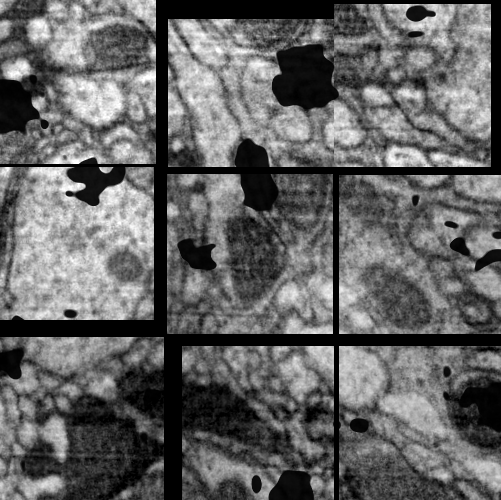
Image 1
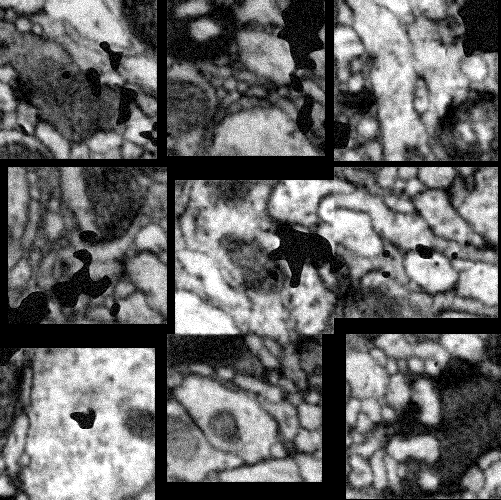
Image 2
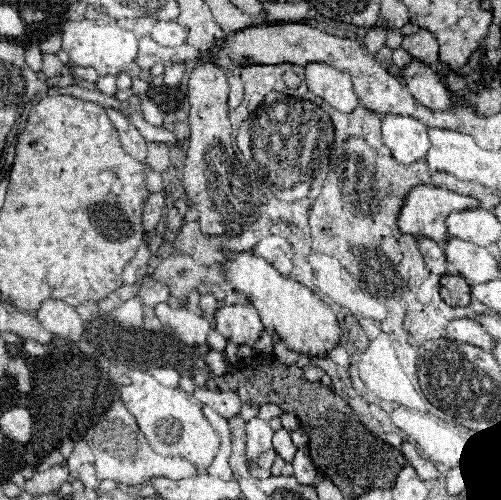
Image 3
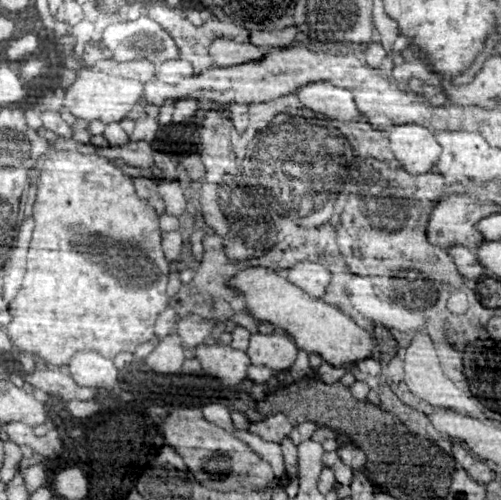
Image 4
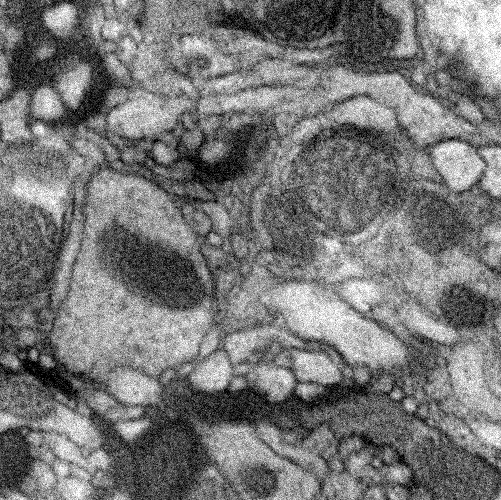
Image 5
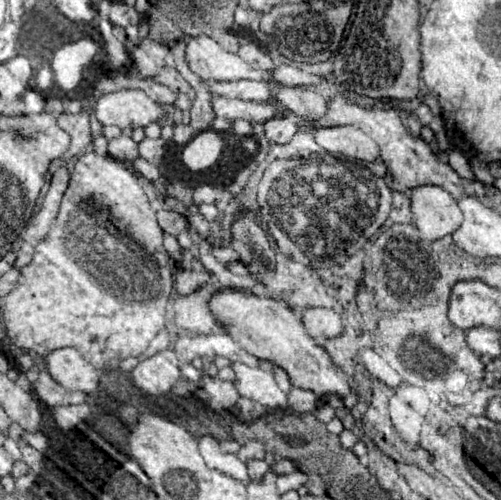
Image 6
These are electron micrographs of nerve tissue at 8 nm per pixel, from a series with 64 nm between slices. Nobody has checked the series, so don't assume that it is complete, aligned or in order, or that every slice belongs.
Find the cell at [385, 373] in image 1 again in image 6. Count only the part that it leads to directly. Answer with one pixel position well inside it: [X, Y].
[265, 328]

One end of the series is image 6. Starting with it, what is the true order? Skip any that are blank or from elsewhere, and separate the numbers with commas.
6, 5, 4, 3, 2, 1

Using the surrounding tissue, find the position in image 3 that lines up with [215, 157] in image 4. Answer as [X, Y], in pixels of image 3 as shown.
[205, 121]

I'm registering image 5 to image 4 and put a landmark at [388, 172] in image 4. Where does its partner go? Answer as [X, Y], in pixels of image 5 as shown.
[432, 188]

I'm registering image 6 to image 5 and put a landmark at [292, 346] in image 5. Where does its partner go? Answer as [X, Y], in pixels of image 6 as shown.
[240, 361]

